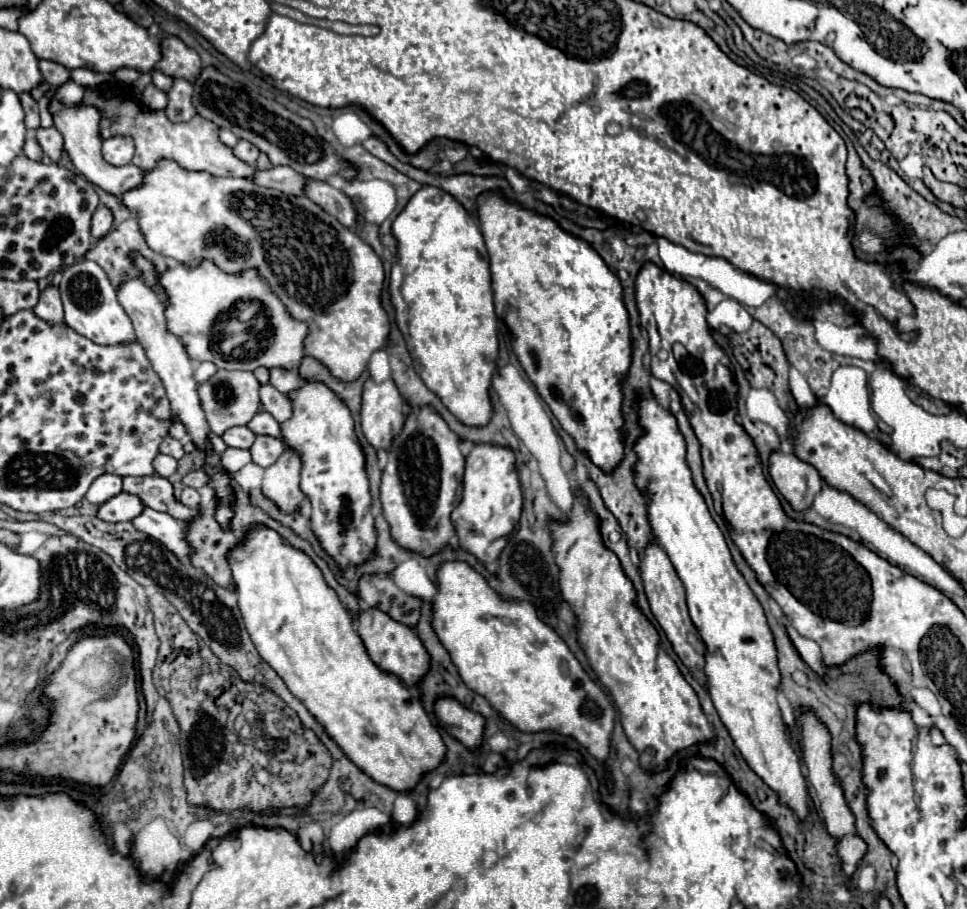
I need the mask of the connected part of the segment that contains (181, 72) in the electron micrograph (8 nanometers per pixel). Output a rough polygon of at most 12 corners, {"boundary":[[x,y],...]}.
{"boundary":[[180,38],[162,42],[156,70],[196,82],[202,64]]}

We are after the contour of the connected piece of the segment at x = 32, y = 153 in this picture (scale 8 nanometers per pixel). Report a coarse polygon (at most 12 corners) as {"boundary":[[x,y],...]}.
{"boundary":[[28,138],[24,154],[42,164],[52,160],[36,146],[36,138]]}

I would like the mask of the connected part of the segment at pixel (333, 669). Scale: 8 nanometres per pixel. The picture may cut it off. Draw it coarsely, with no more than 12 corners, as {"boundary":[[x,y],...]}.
{"boundary":[[230,552],[256,650],[362,772],[414,790],[446,760],[306,554]]}

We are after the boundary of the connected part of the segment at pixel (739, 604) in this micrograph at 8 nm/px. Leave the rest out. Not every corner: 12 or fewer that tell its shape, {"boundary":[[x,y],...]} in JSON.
{"boundary":[[638,406],[636,482],[706,644],[734,746],[802,822],[774,634],[692,486],[676,418]]}

